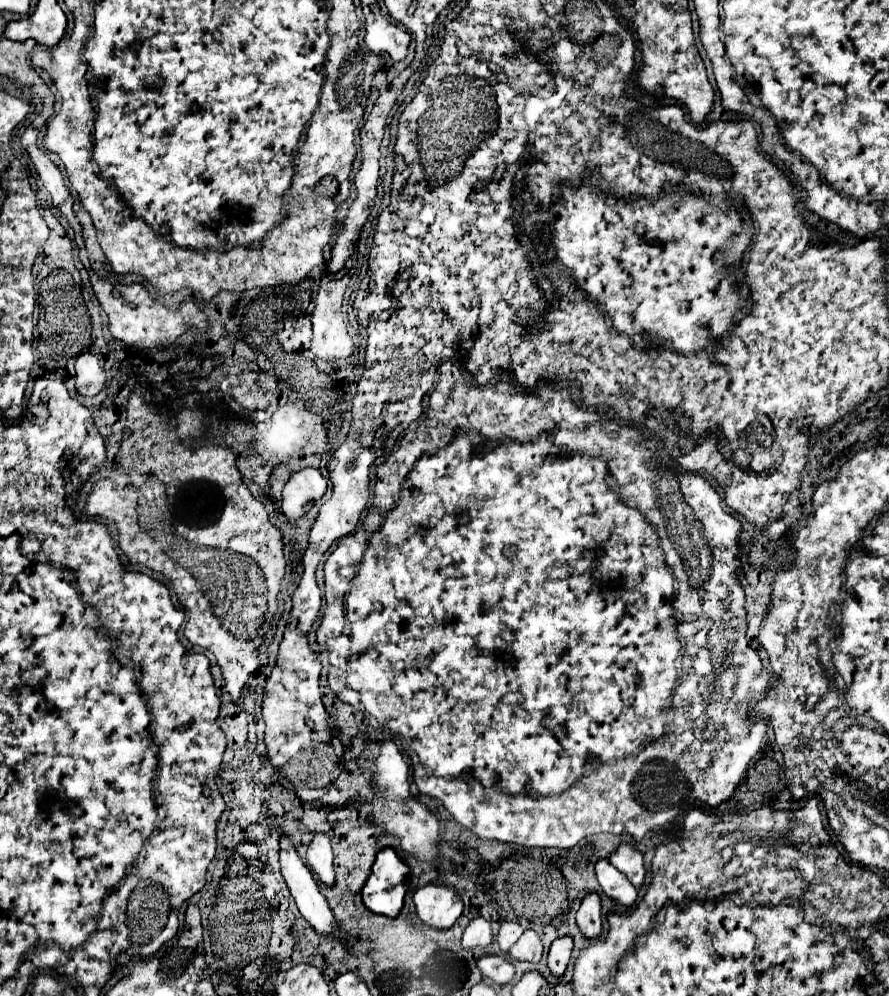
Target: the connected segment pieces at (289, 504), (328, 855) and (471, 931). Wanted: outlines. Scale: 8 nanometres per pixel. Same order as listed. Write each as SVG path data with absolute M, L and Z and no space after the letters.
M304 468L296 472L282 492L282 512L288 518L302 518L316 500L326 492L326 480L316 468Z
M314 832L312 842L308 844L306 860L310 868L318 874L318 878L326 886L334 886L334 868L332 868L332 848L330 848L330 836L324 832Z
M474 918L462 936L462 946L466 950L490 950L492 928L486 918Z

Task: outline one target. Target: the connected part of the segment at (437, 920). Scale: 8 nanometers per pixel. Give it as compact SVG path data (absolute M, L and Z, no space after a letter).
M430 882L416 890L414 904L418 918L434 928L450 928L462 916L462 898L456 888Z

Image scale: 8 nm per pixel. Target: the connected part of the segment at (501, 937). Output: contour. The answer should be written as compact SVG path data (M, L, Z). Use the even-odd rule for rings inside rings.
M502 922L500 932L498 932L498 936L496 936L500 950L506 954L506 952L510 950L510 946L520 940L522 932L524 932L524 928L522 928L518 922Z

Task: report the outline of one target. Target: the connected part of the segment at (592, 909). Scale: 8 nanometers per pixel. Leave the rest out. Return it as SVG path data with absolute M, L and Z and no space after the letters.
M590 892L582 898L580 910L576 914L578 926L586 938L596 938L602 932L602 920L600 920L600 896L596 892Z

